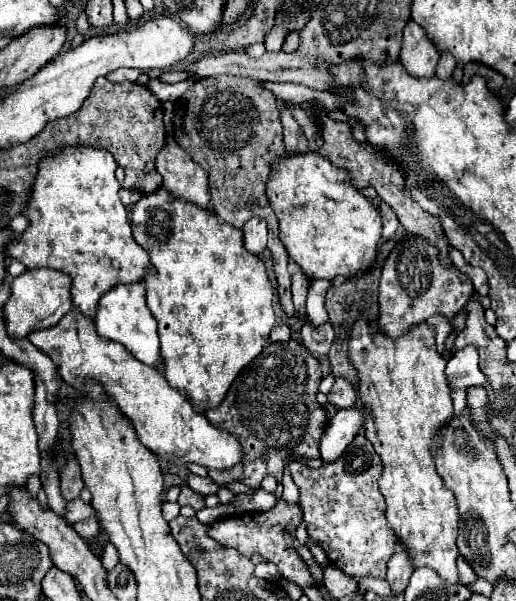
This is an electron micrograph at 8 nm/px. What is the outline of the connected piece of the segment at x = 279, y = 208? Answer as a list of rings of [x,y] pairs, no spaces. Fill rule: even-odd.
[[[313,151],[273,163],[267,197],[279,219],[279,237],[289,257],[309,279],[333,281],[339,275],[353,279],[375,267],[381,215],[373,203],[351,185],[349,173],[335,167],[323,155]]]

